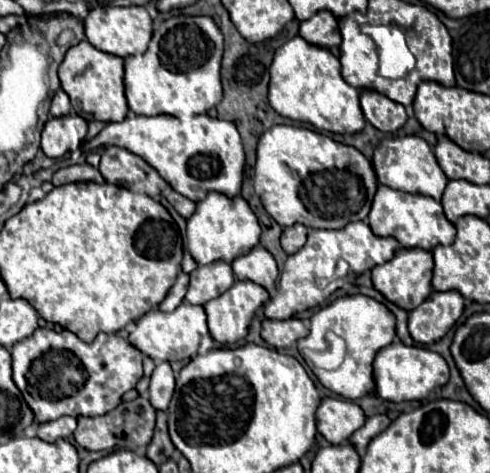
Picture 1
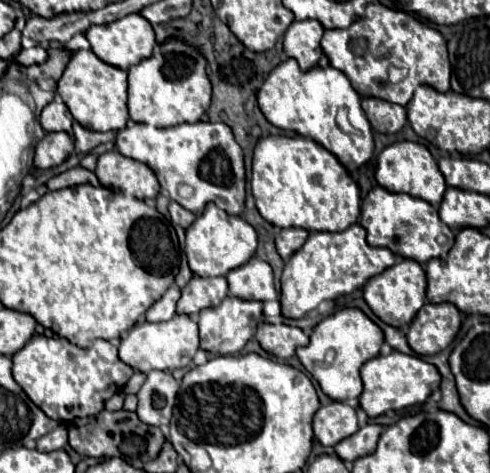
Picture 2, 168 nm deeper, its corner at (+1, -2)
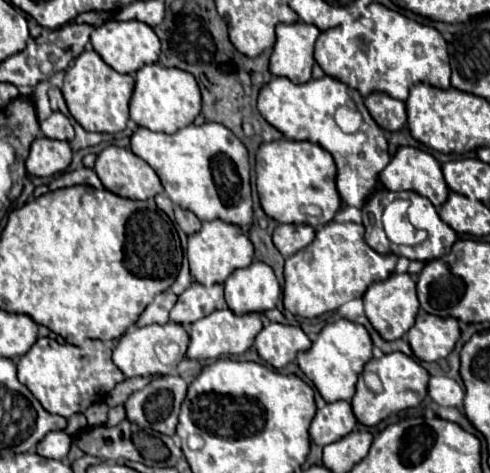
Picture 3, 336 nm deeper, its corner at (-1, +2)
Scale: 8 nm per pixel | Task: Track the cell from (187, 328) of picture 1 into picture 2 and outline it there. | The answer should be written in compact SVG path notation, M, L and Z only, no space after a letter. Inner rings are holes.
M175 315L171 321L165 323L149 323L149 321L137 323L129 333L121 337L119 359L141 373L149 373L153 369L173 371L191 365L191 357L195 355L197 349L199 349L197 323L187 315Z

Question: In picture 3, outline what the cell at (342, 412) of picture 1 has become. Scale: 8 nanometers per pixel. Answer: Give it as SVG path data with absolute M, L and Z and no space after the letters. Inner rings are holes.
M335 401L335 403L327 403L323 409L317 411L315 419L311 421L309 433L311 433L311 439L323 447L351 433L355 425L357 425L357 419L353 415L351 403Z

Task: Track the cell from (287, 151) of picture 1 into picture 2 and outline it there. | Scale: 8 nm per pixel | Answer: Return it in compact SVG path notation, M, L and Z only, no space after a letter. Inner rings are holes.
M271 135L261 139L253 151L251 191L261 217L275 227L343 231L357 223L361 213L357 183L351 181L335 155L307 137Z

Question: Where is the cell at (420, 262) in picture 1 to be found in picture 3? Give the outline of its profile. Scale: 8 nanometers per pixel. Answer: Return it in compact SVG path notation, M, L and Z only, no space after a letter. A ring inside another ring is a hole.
M393 273L385 281L373 283L365 291L363 301L365 301L365 315L369 317L371 325L379 331L379 335L385 341L393 341L393 339L403 337L413 327L417 311L419 311L419 299L417 299L415 281L413 281L413 277L409 273Z

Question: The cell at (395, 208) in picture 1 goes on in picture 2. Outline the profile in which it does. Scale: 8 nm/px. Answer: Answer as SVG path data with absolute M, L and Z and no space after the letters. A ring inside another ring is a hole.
M383 187L371 189L363 199L359 225L363 225L363 229L367 231L369 245L387 247L393 253L419 263L427 263L429 259L443 257L443 253L451 249L455 239L451 229L439 219L439 213L433 205L429 205L423 199L411 197L407 193L391 193Z

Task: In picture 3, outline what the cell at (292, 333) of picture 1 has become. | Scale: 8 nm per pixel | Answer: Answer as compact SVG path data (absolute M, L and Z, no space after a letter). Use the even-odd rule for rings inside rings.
M267 323L255 337L255 347L265 363L275 369L283 369L287 363L295 361L297 351L309 349L311 341L301 327Z

